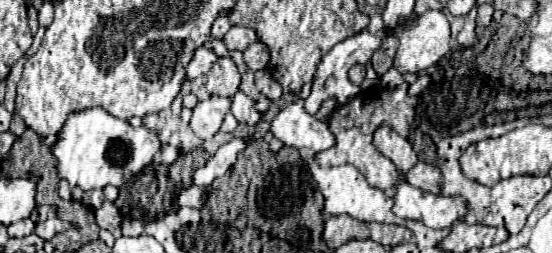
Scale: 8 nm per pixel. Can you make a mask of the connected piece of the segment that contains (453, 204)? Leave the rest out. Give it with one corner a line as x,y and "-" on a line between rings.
405,181
397,185
393,213
401,219
423,221
431,229
445,229
457,223
467,213
467,203
461,197
445,197
421,191

